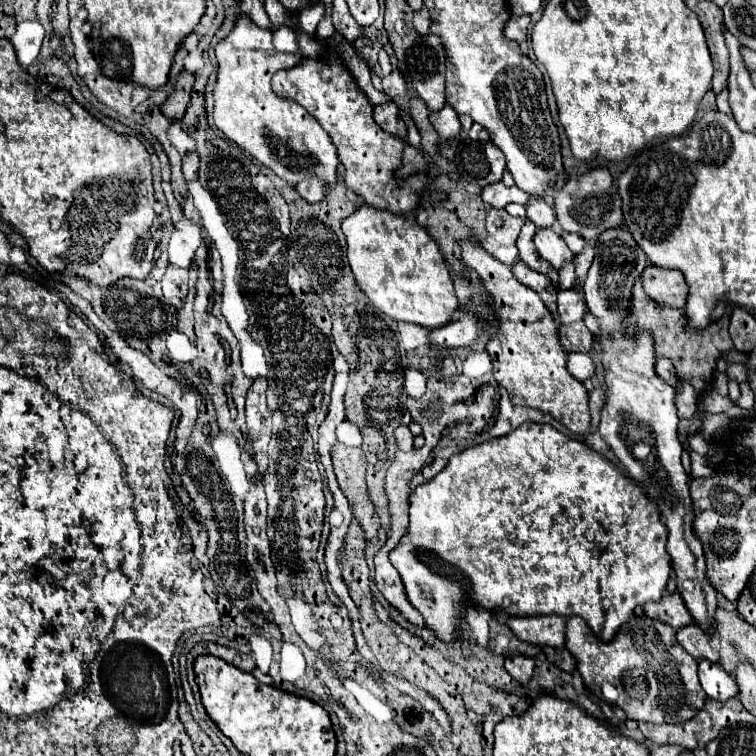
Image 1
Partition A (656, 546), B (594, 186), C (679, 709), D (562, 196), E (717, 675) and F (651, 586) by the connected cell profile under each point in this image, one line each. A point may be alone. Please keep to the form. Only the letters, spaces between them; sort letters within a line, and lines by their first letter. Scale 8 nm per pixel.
A F
B D
C
E

